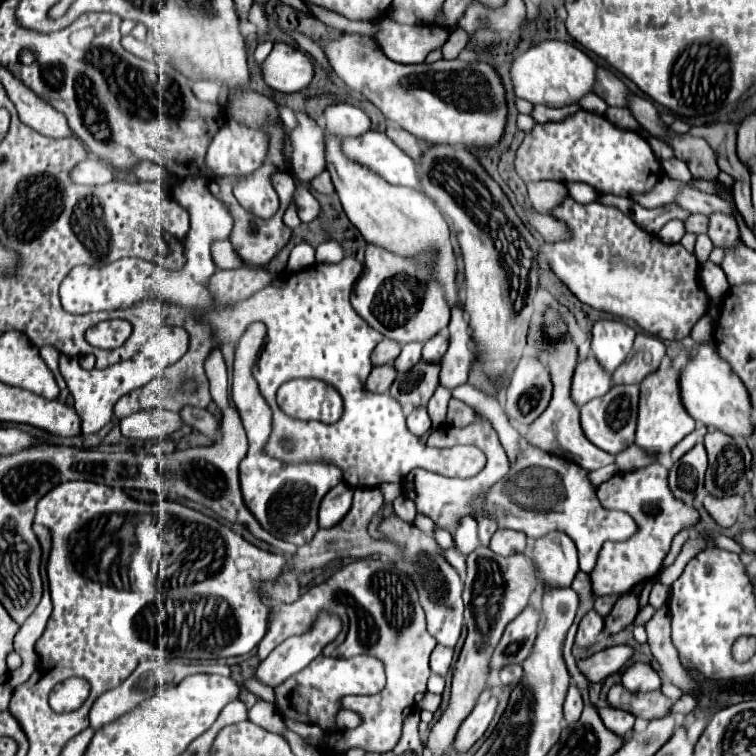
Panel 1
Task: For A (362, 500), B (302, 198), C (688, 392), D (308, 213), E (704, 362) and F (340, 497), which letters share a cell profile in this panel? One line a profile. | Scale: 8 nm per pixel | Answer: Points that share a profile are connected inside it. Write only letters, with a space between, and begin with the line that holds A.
A
B D
C E
F

